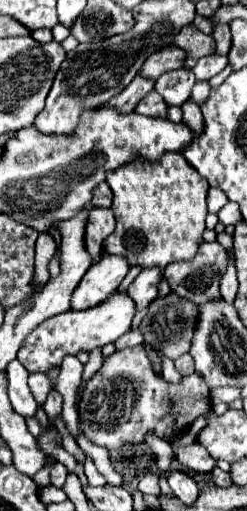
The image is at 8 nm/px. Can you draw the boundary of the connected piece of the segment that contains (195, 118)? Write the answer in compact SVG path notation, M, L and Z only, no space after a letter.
M186 101L182 105L182 111L184 111L184 123L194 131L194 133L202 133L204 131L204 117L202 117L202 111L200 107L194 103L194 101Z

